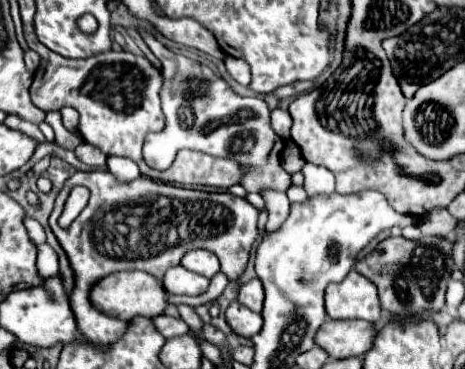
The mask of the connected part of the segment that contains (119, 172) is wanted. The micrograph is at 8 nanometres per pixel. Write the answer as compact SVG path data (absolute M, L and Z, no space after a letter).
M110 157L108 159L108 165L112 165L112 175L126 183L126 181L134 181L140 177L140 171L138 171L138 165L128 159L128 157Z

